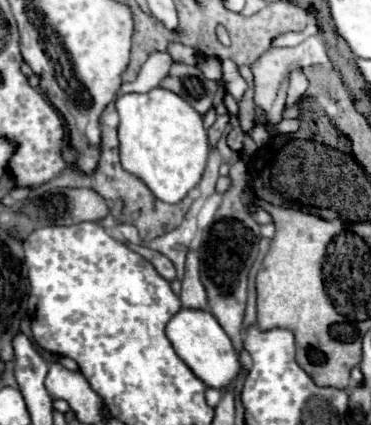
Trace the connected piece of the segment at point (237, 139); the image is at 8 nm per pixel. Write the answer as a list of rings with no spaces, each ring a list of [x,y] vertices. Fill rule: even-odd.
[[[231,117],[231,127],[233,127],[233,129],[231,129],[229,135],[227,135],[227,145],[229,145],[229,149],[233,149],[235,153],[241,153],[241,151],[243,151],[243,137],[245,137],[245,133],[241,131],[237,117]]]

